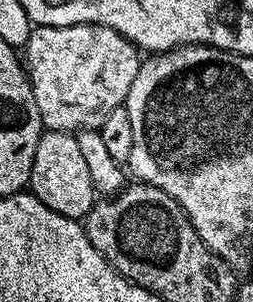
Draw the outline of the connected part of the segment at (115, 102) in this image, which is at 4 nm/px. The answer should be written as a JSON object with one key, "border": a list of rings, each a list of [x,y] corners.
{"border":[[[37,25],[31,30],[26,52],[26,72],[32,83],[34,103],[38,103],[40,124],[45,130],[57,129],[63,133],[76,133],[82,129],[99,130],[110,111],[121,108],[128,98],[130,83],[138,75],[142,60],[141,50],[118,31],[101,25],[71,25],[50,27]]]}

